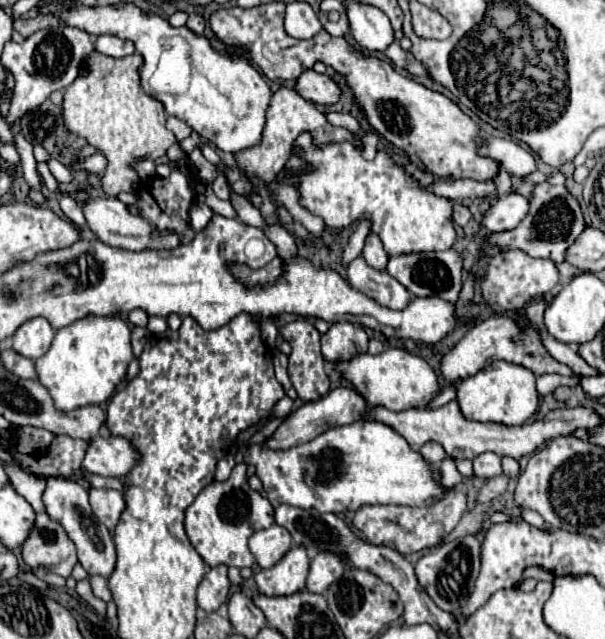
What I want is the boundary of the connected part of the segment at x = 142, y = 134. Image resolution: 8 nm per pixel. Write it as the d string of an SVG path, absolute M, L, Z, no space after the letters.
M92 52L86 58L90 72L78 76L74 84L64 92L64 122L74 134L86 138L92 146L106 154L108 166L102 178L102 190L108 196L118 196L120 192L136 192L138 176L128 170L132 160L140 158L162 158L166 150L176 142L176 136L166 128L164 104L148 96L140 86L140 66L142 56L132 54L120 60Z

